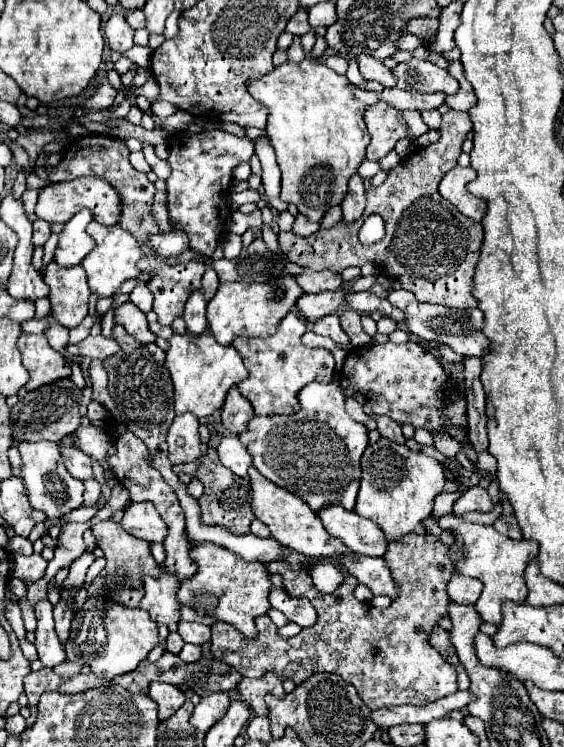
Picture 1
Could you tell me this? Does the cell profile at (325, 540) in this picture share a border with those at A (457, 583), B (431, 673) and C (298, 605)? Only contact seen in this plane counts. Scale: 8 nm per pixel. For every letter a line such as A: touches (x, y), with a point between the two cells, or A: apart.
A: apart
B: touches (301, 553)
C: apart

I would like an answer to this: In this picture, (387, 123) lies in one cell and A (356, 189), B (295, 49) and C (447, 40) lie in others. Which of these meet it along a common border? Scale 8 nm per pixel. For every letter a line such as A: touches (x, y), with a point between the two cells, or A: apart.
A: apart
B: apart
C: apart

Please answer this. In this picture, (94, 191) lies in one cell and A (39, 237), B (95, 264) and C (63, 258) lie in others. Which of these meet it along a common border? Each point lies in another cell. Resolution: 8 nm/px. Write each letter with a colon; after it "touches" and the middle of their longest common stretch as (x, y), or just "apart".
A: touches (44, 220)
B: touches (103, 223)
C: touches (79, 211)

